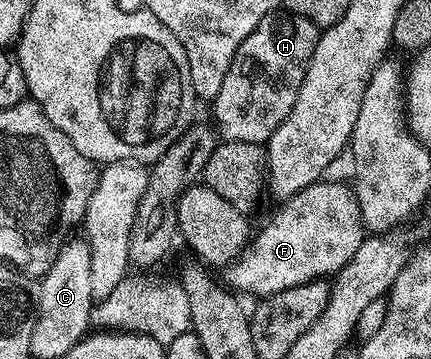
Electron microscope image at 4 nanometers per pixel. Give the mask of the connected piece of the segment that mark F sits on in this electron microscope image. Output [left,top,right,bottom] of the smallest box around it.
[223,178,362,298]

